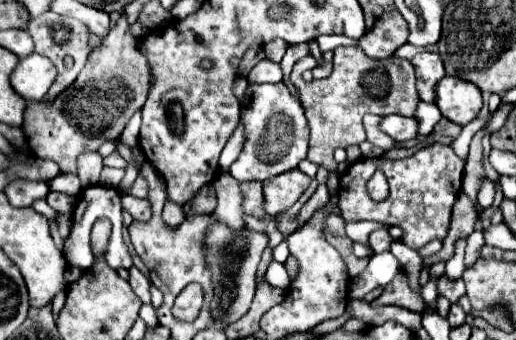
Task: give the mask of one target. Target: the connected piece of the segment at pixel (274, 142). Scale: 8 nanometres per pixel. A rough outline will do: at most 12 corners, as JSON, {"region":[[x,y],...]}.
{"region":[[250,85],[238,181],[298,167],[308,151],[304,107],[286,85]]}

